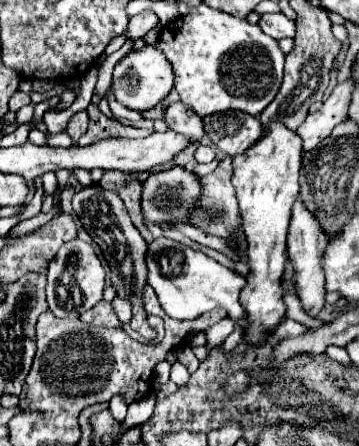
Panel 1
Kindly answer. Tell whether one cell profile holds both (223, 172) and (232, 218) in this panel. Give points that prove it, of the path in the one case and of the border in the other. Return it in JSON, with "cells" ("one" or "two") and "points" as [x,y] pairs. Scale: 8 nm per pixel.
{"cells":"one","points":[[226,195]]}

